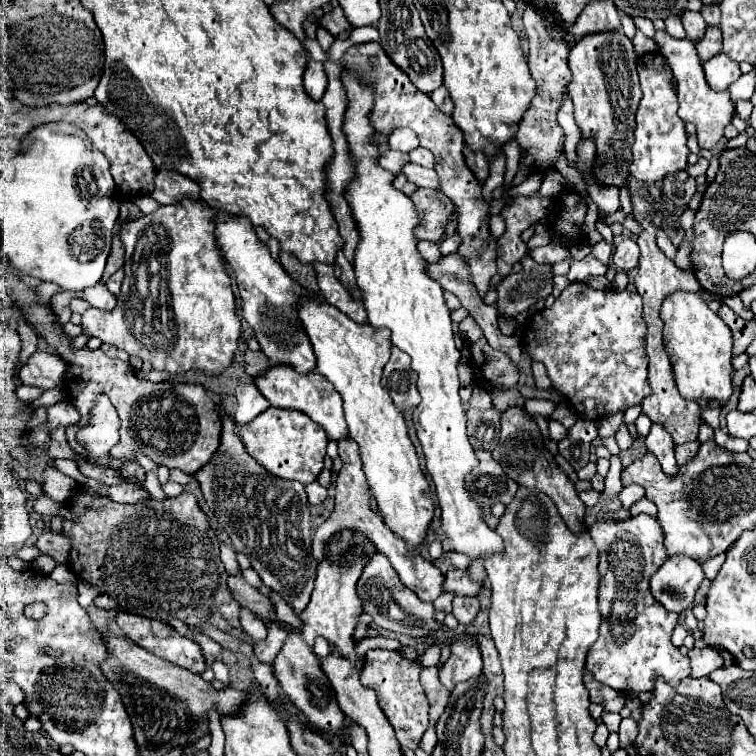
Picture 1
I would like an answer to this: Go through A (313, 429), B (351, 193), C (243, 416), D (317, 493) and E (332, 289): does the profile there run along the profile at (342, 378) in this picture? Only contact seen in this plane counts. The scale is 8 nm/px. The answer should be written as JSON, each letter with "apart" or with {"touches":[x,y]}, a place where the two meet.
{"A":"apart","B":{"touches":[382,327]},"C":"apart","D":"apart","E":{"touches":[343,312]}}

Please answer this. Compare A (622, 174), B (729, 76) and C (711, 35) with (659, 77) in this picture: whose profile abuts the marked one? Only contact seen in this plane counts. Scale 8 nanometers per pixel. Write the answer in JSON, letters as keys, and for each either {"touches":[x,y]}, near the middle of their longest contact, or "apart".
{"A":{"touches":[635,115]},"B":"apart","C":"apart"}

